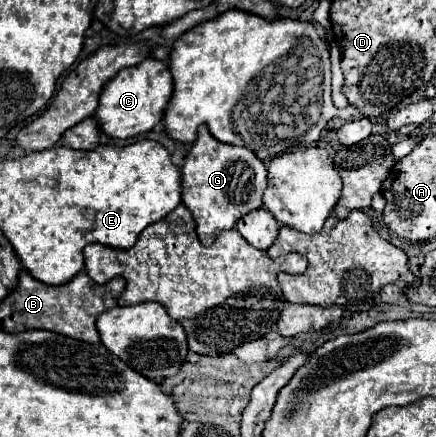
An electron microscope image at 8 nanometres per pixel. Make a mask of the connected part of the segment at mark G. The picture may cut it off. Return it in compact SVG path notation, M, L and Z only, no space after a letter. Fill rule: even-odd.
M205 125L199 127L197 141L193 143L191 151L187 153L185 163L181 167L181 173L183 173L181 175L181 187L183 187L181 201L191 211L191 215L195 217L197 235L199 235L201 243L205 243L205 245L211 245L215 241L215 237L223 229L233 229L235 223L243 215L247 215L247 213L263 207L263 191L267 187L267 167L255 157L255 153L251 149L247 149L247 147L235 147L235 145L225 145L225 143L213 139Z

